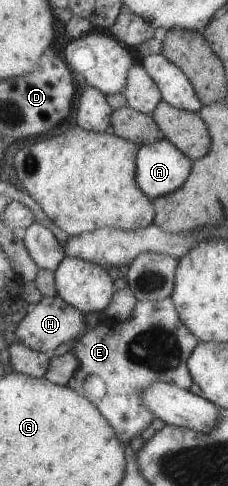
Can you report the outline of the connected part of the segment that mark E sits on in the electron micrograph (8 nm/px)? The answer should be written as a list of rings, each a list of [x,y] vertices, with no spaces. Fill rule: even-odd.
[[[172,297],[157,302],[137,301],[130,319],[120,321],[113,329],[100,322],[96,328],[85,330],[84,333],[72,351],[78,362],[77,370],[66,386],[87,398],[99,409],[115,429],[123,446],[130,444],[130,440],[140,434],[141,430],[155,418],[143,404],[142,394],[145,389],[156,382],[173,383],[179,388],[189,389],[194,382],[188,369],[188,360],[200,342],[183,324]]]

